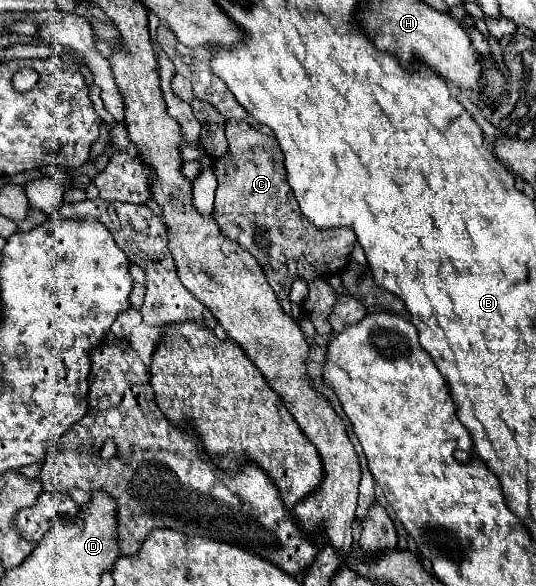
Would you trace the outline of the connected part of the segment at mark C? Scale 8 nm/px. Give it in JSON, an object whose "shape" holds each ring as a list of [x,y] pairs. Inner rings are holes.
{"shape":[[[227,119],[225,135],[229,141],[229,153],[215,161],[215,175],[219,187],[215,193],[215,211],[213,211],[223,235],[229,237],[231,241],[237,241],[247,253],[251,253],[257,259],[257,263],[261,265],[267,277],[267,283],[273,287],[277,297],[287,297],[291,285],[297,279],[311,283],[317,277],[337,275],[349,263],[349,255],[357,241],[355,233],[347,227],[317,229],[313,223],[305,219],[305,215],[301,215],[299,205],[285,177],[283,151],[279,149],[279,143],[273,135],[265,135],[253,129],[251,125],[247,125],[245,121],[237,121],[237,119]]]}

